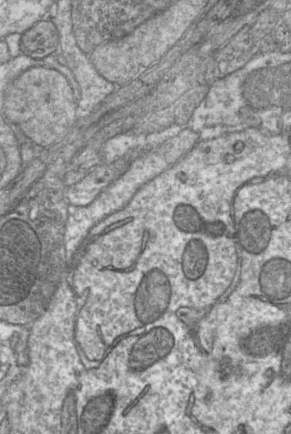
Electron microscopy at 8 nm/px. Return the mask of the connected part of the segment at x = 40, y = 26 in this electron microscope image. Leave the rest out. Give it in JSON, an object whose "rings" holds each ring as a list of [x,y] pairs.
{"rings":[[[42,20],[22,34],[21,53],[33,59],[43,59],[59,47],[59,33],[52,20]]]}

